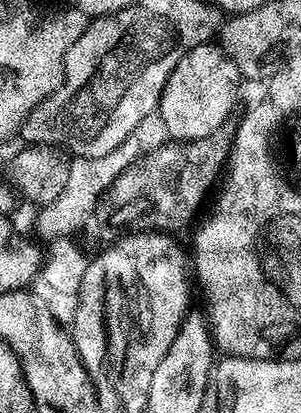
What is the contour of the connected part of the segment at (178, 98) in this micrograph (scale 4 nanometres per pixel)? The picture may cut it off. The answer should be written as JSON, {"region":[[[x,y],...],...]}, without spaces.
{"region":[[[214,42],[203,43],[197,49],[185,53],[167,78],[163,95],[159,98],[158,113],[168,125],[172,140],[197,140],[212,135],[223,123],[232,117],[235,94],[239,91],[241,76],[237,65]]]}

